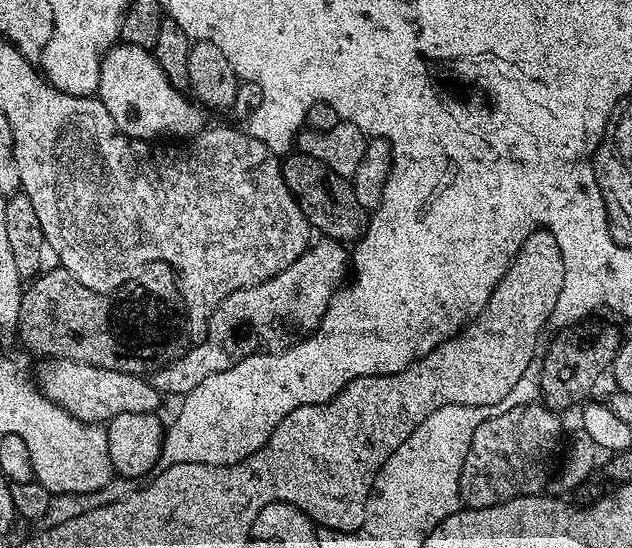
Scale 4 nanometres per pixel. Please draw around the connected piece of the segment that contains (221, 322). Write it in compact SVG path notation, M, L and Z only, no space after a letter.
M318 241L269 282L261 282L229 294L210 318L210 327L205 331L206 339L195 346L193 343L181 358L164 369L155 370L152 375L154 387L164 396L184 396L192 392L196 384L204 384L208 376L224 372L224 368L232 368L248 356L284 350L312 334L321 324L334 295L347 281L352 266L351 255L343 243Z

